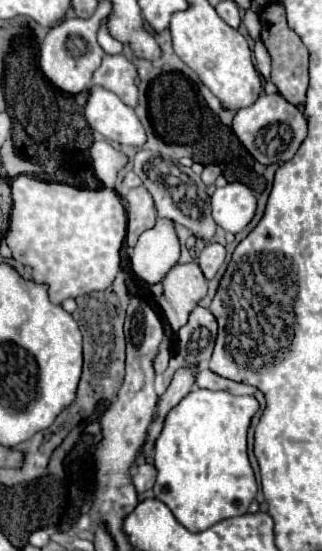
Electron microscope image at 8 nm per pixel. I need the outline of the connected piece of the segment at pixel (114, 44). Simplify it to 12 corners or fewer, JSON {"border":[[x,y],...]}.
{"border":[[105,21],[101,23],[97,39],[105,53],[121,53],[123,45],[107,33]]}

